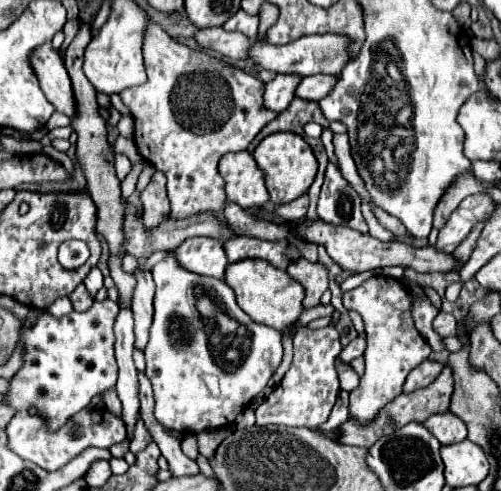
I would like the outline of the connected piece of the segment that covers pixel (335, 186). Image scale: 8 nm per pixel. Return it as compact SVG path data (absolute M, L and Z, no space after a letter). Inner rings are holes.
M329 161L325 171L325 183L321 187L321 197L317 203L317 215L321 221L331 225L347 225L361 233L367 233L367 223L361 215L361 197L343 179L339 165Z

